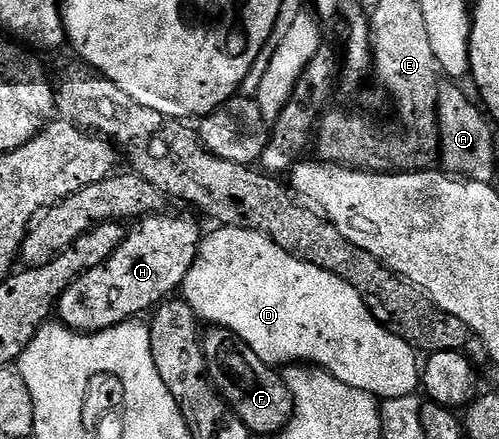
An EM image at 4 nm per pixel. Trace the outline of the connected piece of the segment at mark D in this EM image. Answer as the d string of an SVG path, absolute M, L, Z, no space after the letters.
M222 226L214 230L216 232L212 236L202 237L199 257L187 275L186 287L199 288L197 316L200 321L208 320L208 325L227 328L233 335L241 337L253 354L269 366L306 362L333 374L333 378L345 382L345 386L365 390L380 401L414 396L420 391L421 360L416 349L383 327L368 310L361 294L357 294L347 280L321 270L316 264L306 264L293 258L259 232Z

